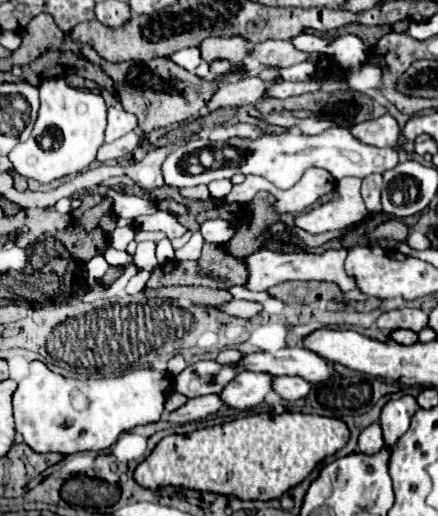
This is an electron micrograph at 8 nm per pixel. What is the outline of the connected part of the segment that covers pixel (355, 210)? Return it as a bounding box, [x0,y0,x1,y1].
[295,177,368,234]

